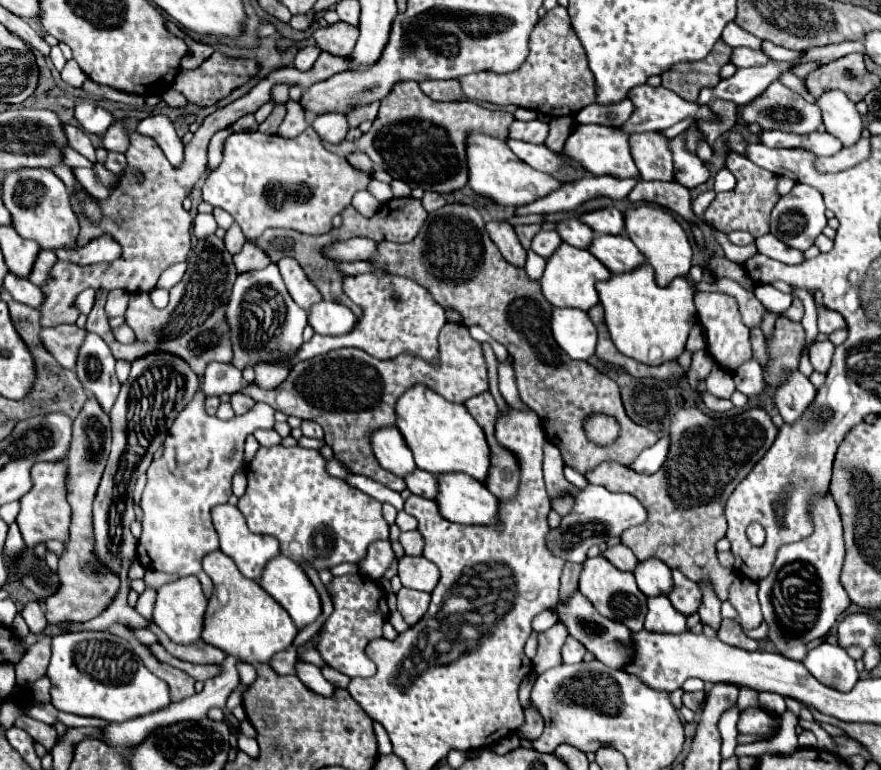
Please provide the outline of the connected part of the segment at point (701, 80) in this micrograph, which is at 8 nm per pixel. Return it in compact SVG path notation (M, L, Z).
M723 39L717 41L717 45L711 49L709 57L697 63L685 63L685 65L675 65L673 69L665 71L661 75L661 85L665 89L675 91L679 97L687 101L695 101L701 87L717 85L719 81L719 71L721 67L731 59L733 47L729 47Z

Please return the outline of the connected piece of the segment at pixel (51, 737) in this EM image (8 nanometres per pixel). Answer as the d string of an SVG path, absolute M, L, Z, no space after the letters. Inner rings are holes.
M21 715L15 723L13 723L13 727L19 727L19 729L23 729L23 731L27 731L37 743L41 743L47 751L51 751L51 747L55 745L55 729L51 727L51 725L47 725L47 723L41 723L41 721L35 721L35 719L31 719L31 717L27 717L27 715Z

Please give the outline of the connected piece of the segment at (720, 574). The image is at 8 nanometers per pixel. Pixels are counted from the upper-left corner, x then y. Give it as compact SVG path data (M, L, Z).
M681 409L675 413L671 421L669 437L671 437L669 457L665 465L653 475L633 473L633 469L629 467L607 461L605 465L599 465L597 469L593 469L593 473L587 473L585 477L593 485L603 485L609 491L629 493L637 497L639 501L643 501L649 513L649 521L645 525L639 525L637 529L627 529L621 535L621 545L629 547L639 561L647 561L653 557L661 559L671 569L679 569L681 573L685 573L685 577L691 581L711 577L721 601L725 601L727 589L733 583L735 571L721 567L717 561L717 553L715 553L715 543L723 539L727 531L723 507L725 507L729 493L735 489L735 485L739 485L749 475L753 465L769 451L769 447L773 445L777 437L777 427L771 423L771 417L763 409L745 409L743 413L735 417L707 417L699 409Z

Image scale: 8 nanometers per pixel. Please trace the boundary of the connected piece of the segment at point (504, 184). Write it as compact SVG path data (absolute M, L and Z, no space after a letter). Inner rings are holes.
M471 135L469 137L467 161L469 161L469 187L475 193L493 199L497 205L511 205L511 207L529 205L565 185L565 183L557 181L555 177L535 171L533 167L525 165L519 157L513 157L507 143L487 137L487 135Z

